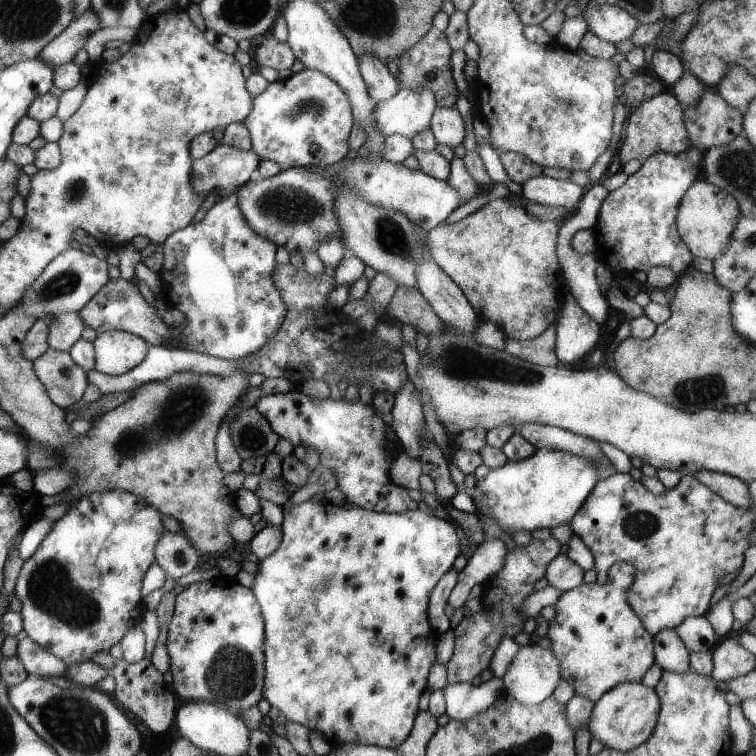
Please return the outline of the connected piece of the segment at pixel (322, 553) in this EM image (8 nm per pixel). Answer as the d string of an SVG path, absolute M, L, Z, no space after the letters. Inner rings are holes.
M323 497L311 498L304 501L299 504L297 508L293 508L288 512L283 512L280 519L282 521L280 524L280 527L282 528L281 542L270 555L264 556L262 559L258 560L253 573L253 582L250 586L250 589L254 593L254 597L258 600L260 610L262 611L262 617L264 618L265 699L270 706L273 706L274 709L282 712L288 721L297 722L297 724L302 724L307 727L308 730L319 732L333 750L337 748L337 746L344 745L345 743L373 745L395 750L395 748L401 745L402 742L410 736L410 730L413 728L414 718L417 716L417 700L421 698L421 692L425 690L425 678L427 678L427 672L429 672L429 668L431 668L431 664L433 664L433 660L435 660L435 632L433 632L433 628L429 626L429 622L427 622L427 614L425 614L425 612L427 612L427 596L429 596L431 588L437 584L437 580L439 580L439 578L441 578L441 576L451 568L453 560L455 560L457 554L459 554L459 538L457 538L457 532L455 532L455 528L453 528L451 524L447 524L445 520L439 520L439 514L428 515L419 509L413 509L412 511L407 511L403 514L378 513L351 504L335 505L328 502Z

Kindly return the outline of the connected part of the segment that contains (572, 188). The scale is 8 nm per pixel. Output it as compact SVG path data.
M545 176L528 178L521 185L524 201L563 207L567 210L575 209L583 192L583 188L568 179L552 179Z

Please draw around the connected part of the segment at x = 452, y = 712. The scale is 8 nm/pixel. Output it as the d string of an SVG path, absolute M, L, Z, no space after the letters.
M492 676L478 686L472 686L465 681L445 685L442 691L446 704L444 713L449 719L461 722L491 706L503 692L503 688L501 679Z

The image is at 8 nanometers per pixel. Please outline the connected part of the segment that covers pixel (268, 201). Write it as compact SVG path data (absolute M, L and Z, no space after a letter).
M367 156L343 158L340 162L326 167L289 167L277 174L266 176L263 180L247 181L236 188L239 198L239 208L247 222L263 239L269 239L276 248L283 248L295 262L302 261L308 252L316 252L318 244L323 239L337 236L338 211L335 210L336 198L342 196L342 191L352 191L369 204L389 208L400 212L409 222L416 223L421 229L430 231L447 215L467 201L445 181L437 180L433 175L426 174L420 169L411 170L401 163L392 163L381 159L371 159Z

